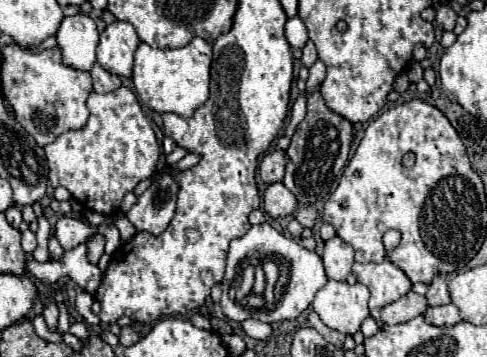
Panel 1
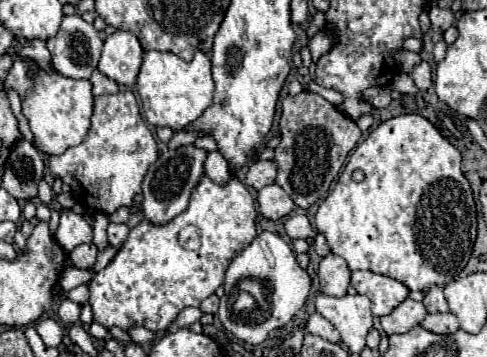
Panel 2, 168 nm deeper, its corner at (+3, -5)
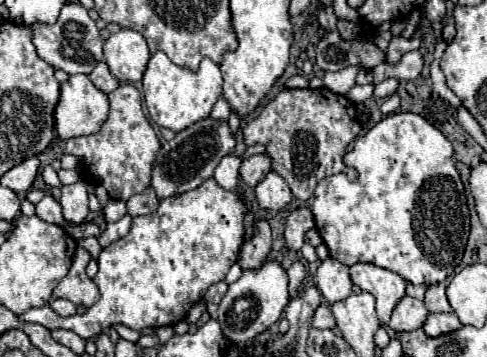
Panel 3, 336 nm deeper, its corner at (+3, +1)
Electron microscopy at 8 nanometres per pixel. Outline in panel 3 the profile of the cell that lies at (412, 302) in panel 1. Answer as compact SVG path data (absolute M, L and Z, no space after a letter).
M405 296L401 298L401 302L395 306L391 320L389 320L389 328L393 328L395 332L411 332L417 330L425 324L427 320L427 308L421 300Z

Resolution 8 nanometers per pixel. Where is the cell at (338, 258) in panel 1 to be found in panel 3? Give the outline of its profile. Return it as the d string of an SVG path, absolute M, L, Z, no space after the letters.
M327 258L321 262L315 274L317 288L321 290L323 298L327 304L335 304L339 300L345 300L351 294L351 278L349 278L349 268L333 258Z

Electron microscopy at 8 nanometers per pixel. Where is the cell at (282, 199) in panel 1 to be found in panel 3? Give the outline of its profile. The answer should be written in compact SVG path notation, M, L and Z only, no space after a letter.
M269 172L257 186L255 186L255 198L257 198L257 204L265 210L281 210L285 208L291 200L293 200L293 194L287 186L287 182L277 174L277 172Z

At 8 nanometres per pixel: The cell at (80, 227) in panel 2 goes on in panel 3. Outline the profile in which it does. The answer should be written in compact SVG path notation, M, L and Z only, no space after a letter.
M83 180L71 184L71 186L63 186L61 188L61 200L59 200L61 208L63 208L63 216L71 222L85 222L89 208L87 208L87 186Z

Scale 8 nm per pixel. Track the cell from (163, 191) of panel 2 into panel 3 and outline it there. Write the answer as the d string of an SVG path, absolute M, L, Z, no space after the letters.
M203 118L197 124L177 132L175 138L169 140L167 146L159 152L153 164L151 186L157 190L159 198L169 198L193 190L213 176L215 166L221 162L223 156L231 154L233 148L235 148L235 134L231 132L229 124L213 118Z

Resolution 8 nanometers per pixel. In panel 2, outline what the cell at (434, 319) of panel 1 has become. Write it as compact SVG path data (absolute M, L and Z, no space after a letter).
M447 312L447 314L427 314L425 320L421 322L421 326L425 330L431 330L435 334L453 334L459 330L459 322L455 318L455 314Z

